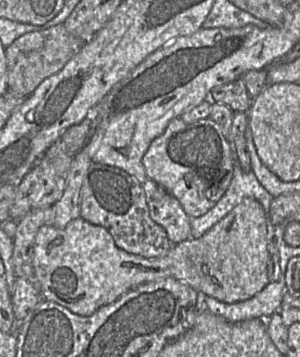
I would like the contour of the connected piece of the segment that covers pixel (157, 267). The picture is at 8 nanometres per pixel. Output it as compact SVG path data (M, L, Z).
M245 198L200 238L189 238L174 244L164 256L144 258L118 248L107 229L79 217L63 229L53 224L39 228L33 250L34 281L42 299L55 302L80 316L91 316L102 306L115 302L140 284L165 278L177 279L197 292L233 304L250 299L270 282L267 230L268 216L262 205L254 198Z

